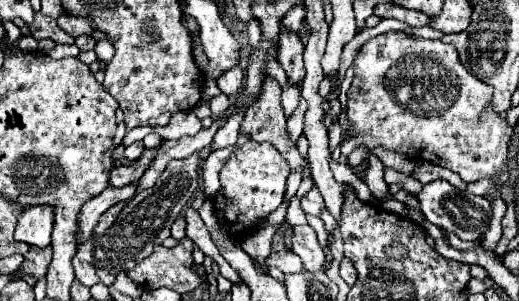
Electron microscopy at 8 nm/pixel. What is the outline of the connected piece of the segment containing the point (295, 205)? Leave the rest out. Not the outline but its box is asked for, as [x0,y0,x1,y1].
[286,196,306,226]

